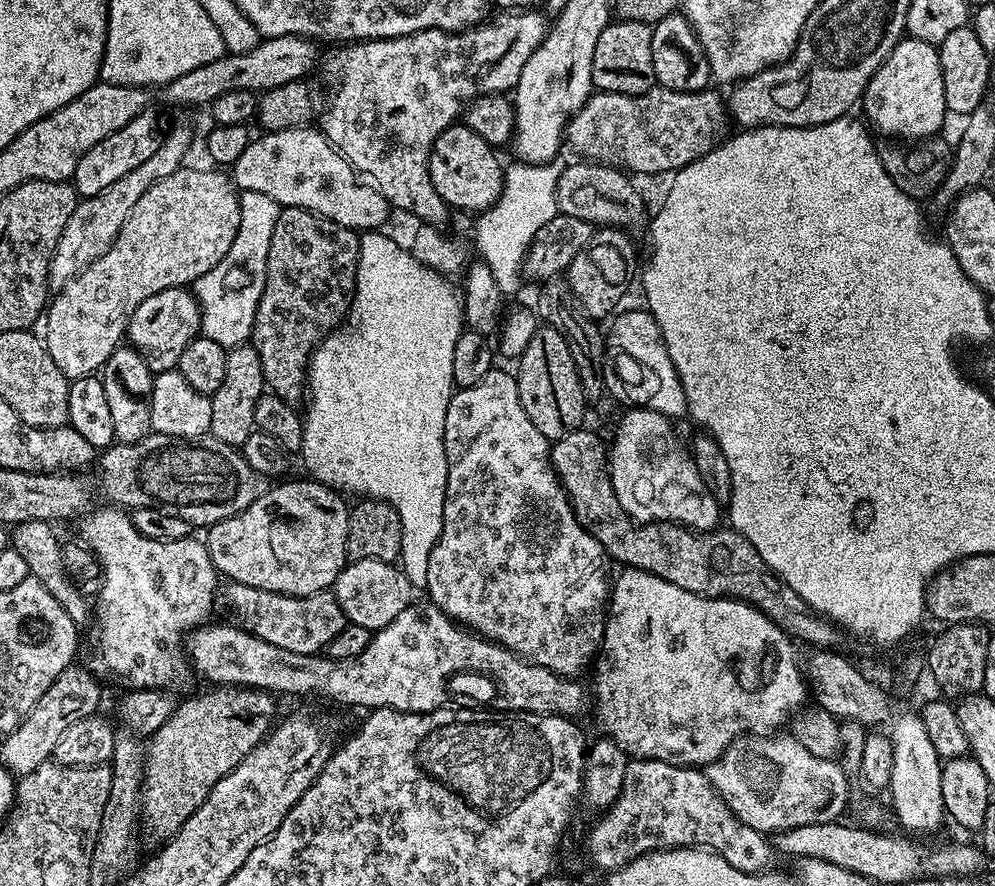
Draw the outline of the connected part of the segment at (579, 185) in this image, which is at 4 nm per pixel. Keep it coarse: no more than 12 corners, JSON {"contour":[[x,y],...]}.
{"contour":[[569,163],[556,207],[593,226],[645,227],[619,167]]}

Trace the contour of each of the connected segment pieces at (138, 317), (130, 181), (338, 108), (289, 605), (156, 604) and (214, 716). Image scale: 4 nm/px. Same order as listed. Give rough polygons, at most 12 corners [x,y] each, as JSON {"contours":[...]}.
{"contours":[[[187,287],[158,291],[126,336],[148,367],[173,371],[201,335]],[[180,120],[162,146],[83,197],[48,267],[57,292],[104,256],[150,186],[194,146]],[[500,10],[323,57],[324,137],[393,209],[443,225],[428,169],[550,27]],[[229,583],[235,619],[317,655],[346,623],[331,591],[287,596]],[[91,509],[100,563],[95,671],[132,690],[188,680],[213,619],[203,539],[138,534]],[[212,686],[147,737],[143,835],[171,840],[273,727],[273,693]]]}

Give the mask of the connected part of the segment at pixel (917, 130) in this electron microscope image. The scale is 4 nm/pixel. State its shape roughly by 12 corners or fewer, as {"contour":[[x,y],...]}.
{"contour":[[901,38],[865,86],[867,123],[904,142],[948,112],[937,45]]}

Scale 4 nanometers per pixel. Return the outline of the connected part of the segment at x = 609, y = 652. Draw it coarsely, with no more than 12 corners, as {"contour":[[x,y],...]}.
{"contour":[[644,568],[611,589],[596,720],[707,766],[809,703],[792,637]]}

